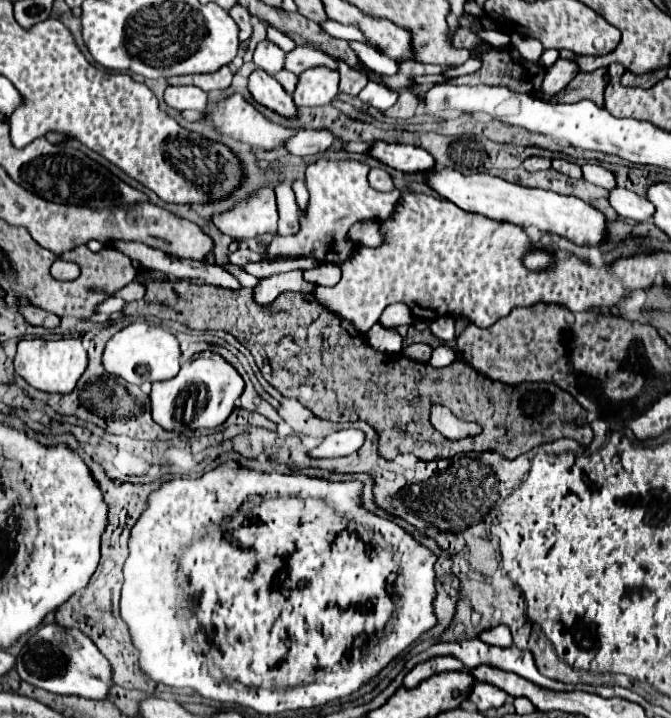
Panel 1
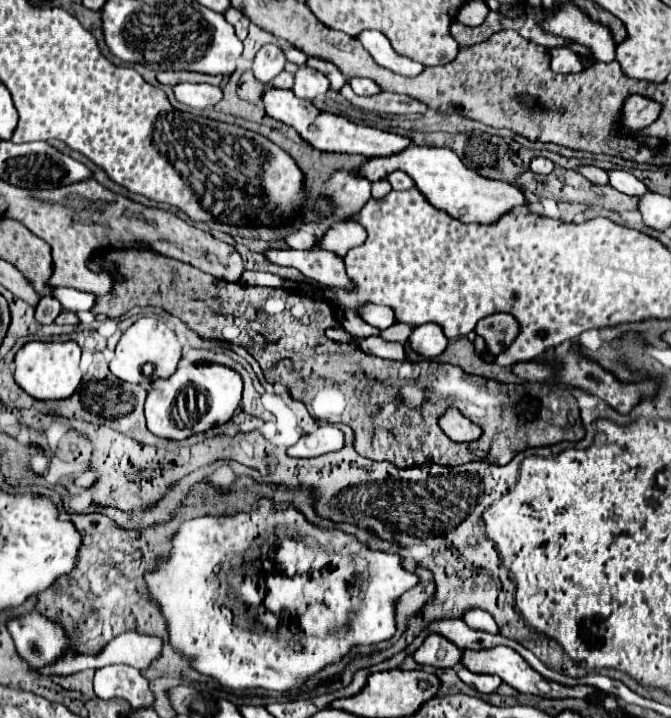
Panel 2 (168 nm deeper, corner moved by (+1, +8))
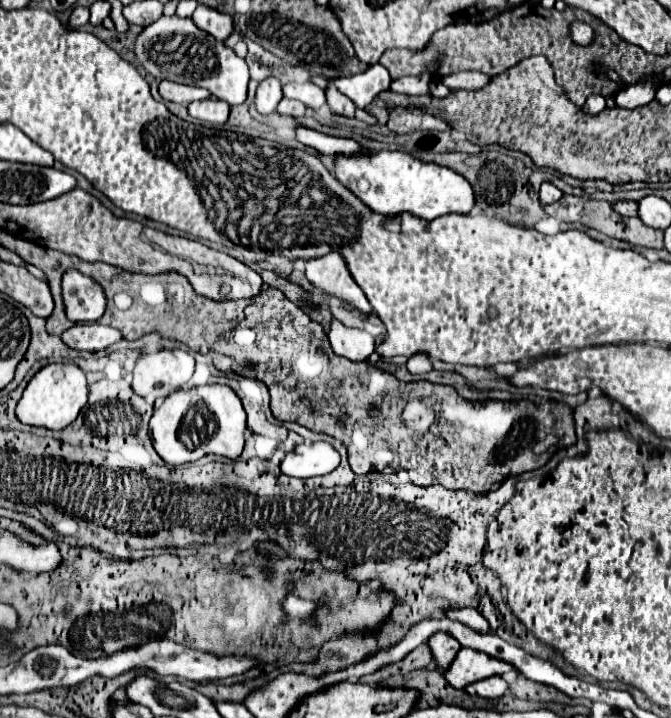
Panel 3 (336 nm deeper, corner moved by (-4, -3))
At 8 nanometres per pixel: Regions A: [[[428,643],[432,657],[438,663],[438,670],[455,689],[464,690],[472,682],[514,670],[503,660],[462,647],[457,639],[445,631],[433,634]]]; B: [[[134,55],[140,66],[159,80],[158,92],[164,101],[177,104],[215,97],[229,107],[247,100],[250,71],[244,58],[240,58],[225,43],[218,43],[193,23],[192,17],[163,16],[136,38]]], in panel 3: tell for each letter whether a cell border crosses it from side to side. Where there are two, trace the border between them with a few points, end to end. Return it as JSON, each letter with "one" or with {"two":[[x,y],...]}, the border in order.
{"A":{"two":[[462,647],[456,652],[451,663],[441,672]]},"B":{"two":[[159,81],[161,79],[169,79],[179,83],[196,85],[206,90],[210,96]]}}

